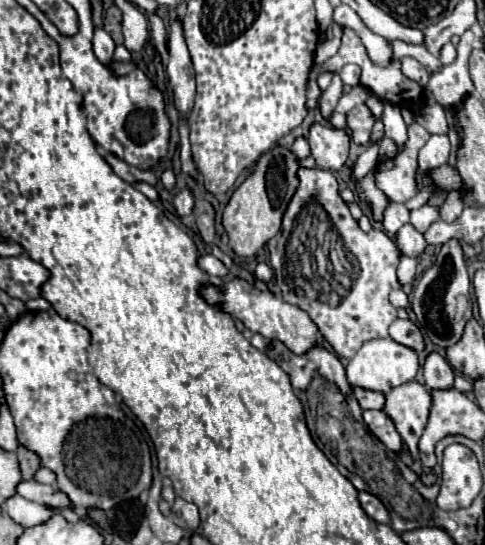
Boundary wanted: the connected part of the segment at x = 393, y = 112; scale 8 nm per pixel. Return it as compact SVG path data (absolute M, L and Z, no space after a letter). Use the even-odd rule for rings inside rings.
M384 104L382 122L384 122L384 134L390 140L394 140L396 144L404 144L408 140L406 124L404 124L402 114L400 114L400 108L396 104Z

